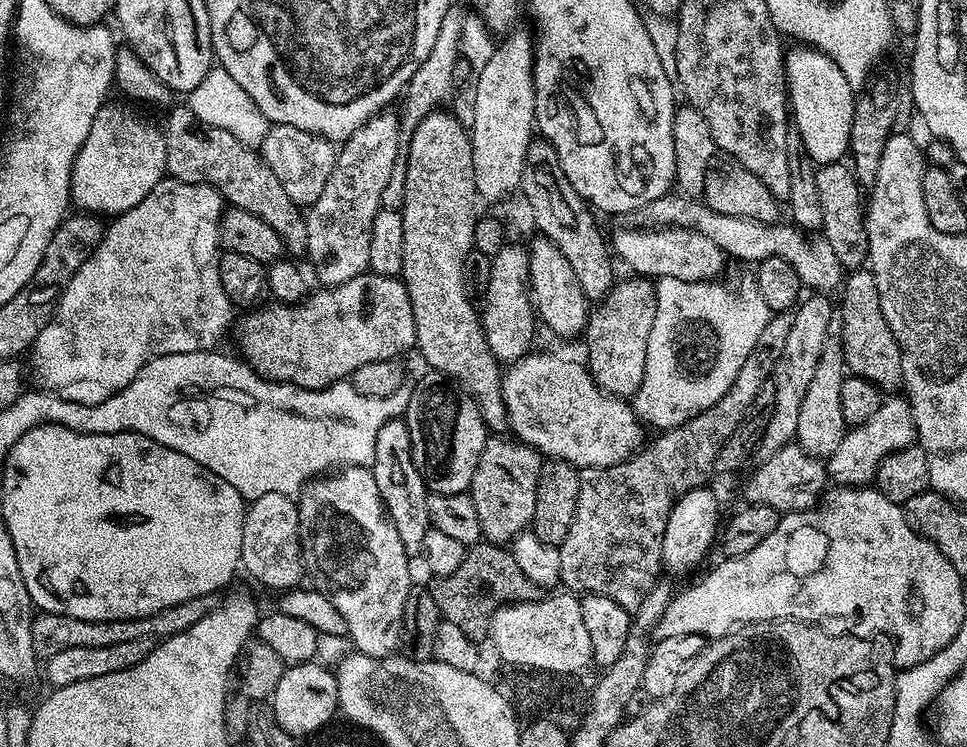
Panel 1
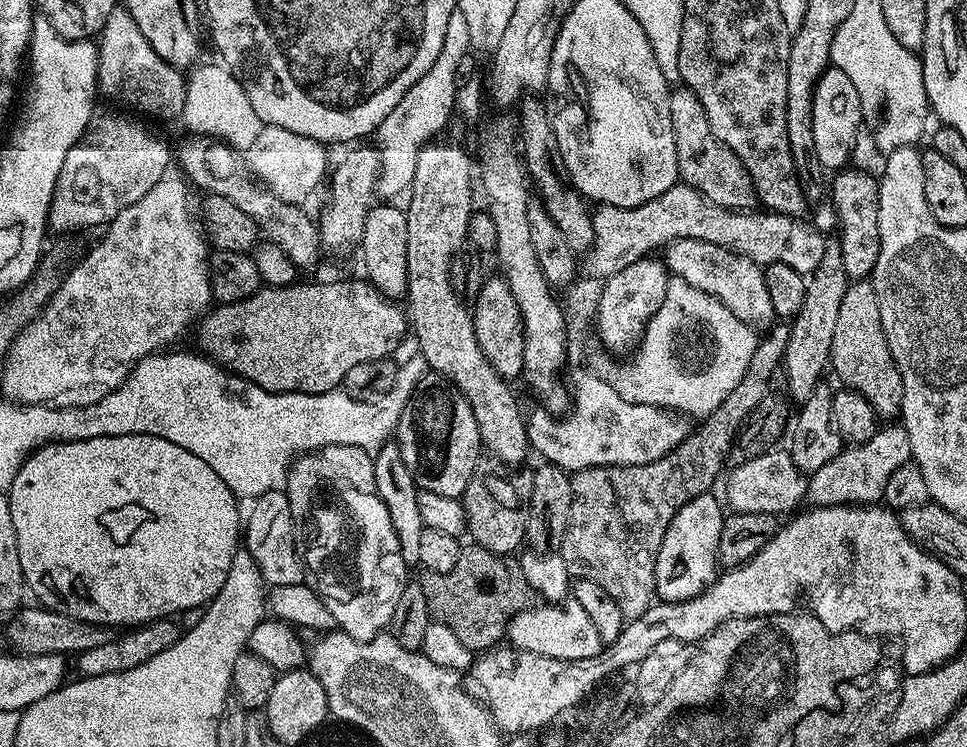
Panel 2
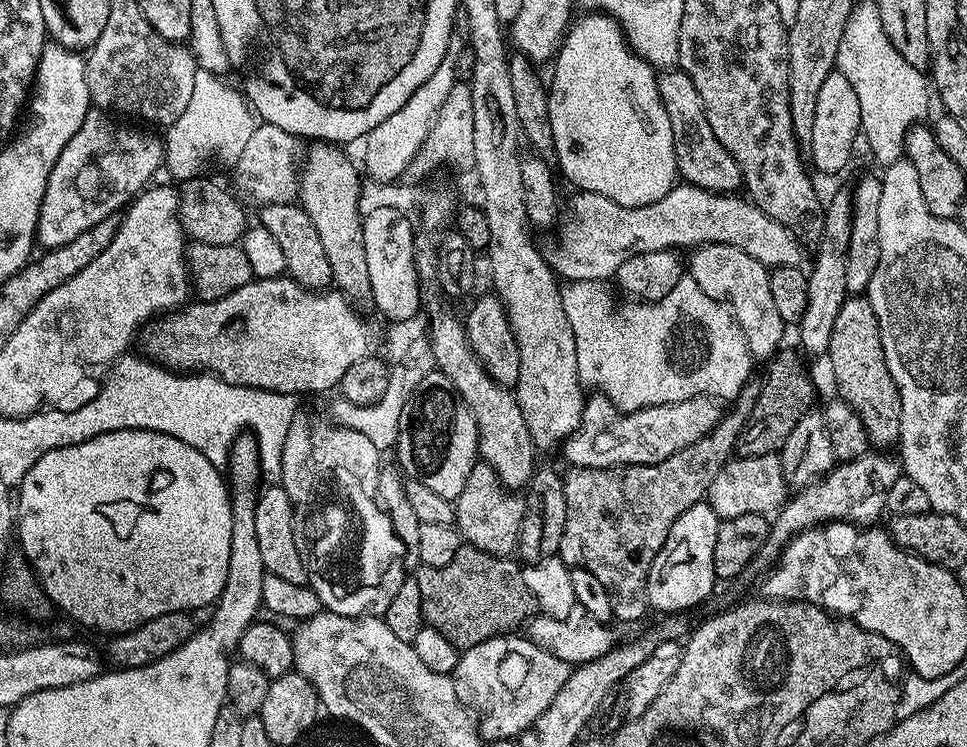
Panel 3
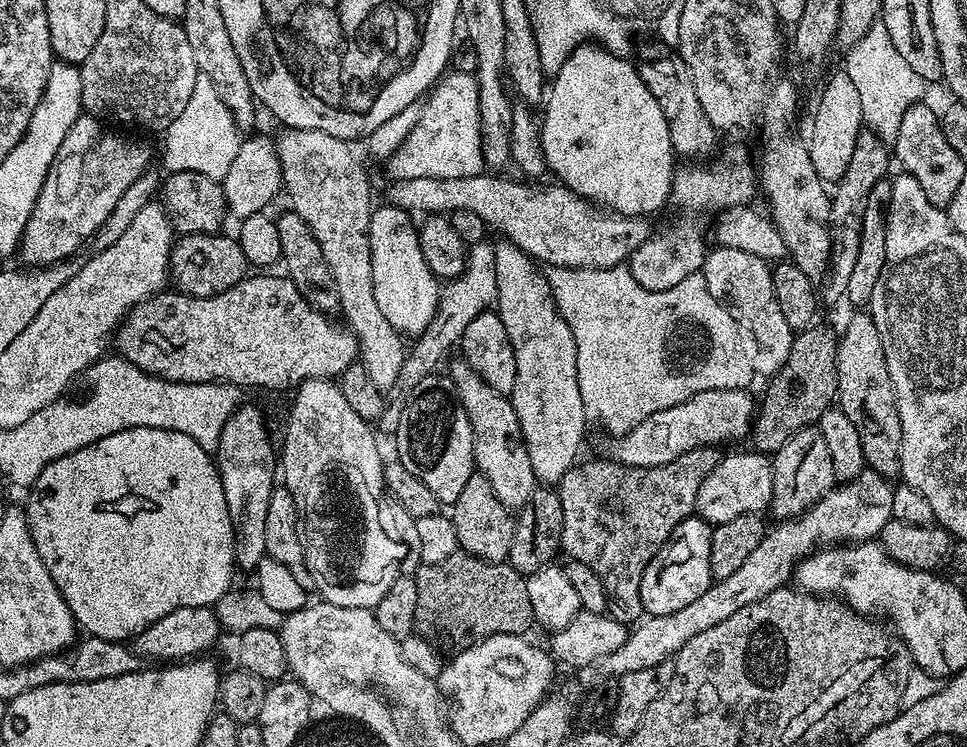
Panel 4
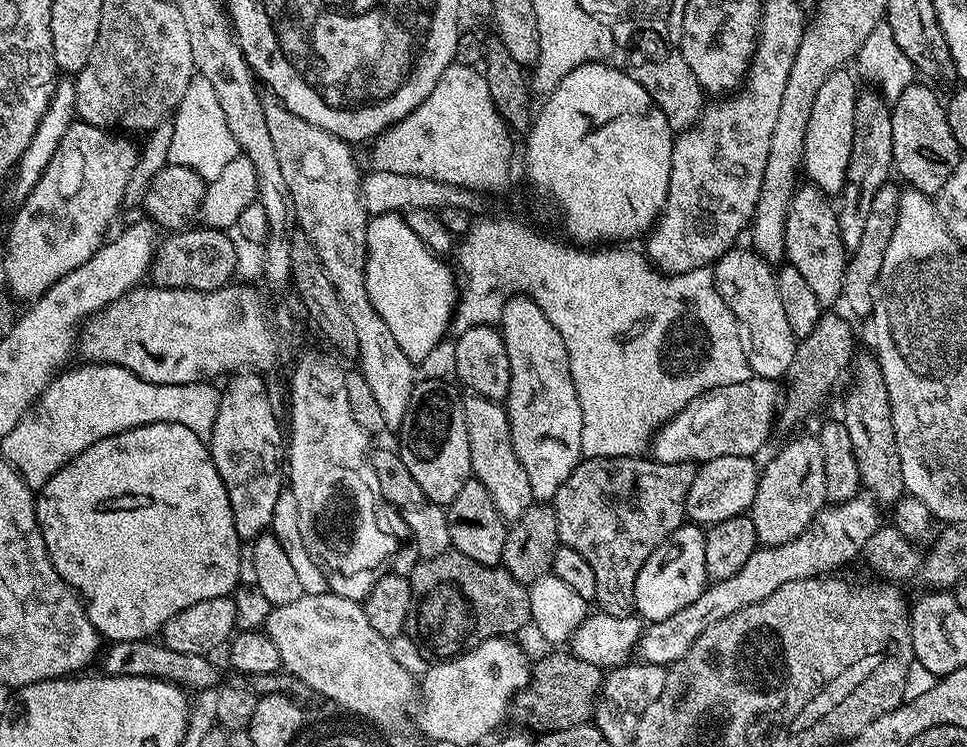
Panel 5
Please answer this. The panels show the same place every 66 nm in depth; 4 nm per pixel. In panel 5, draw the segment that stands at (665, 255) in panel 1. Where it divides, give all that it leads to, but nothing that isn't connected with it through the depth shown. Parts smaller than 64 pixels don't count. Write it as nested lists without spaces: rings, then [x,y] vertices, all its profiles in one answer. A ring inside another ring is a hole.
[[[733,246],[725,256],[716,261],[716,289],[718,294],[722,294],[726,306],[736,316],[741,329],[746,333],[752,375],[760,376],[763,380],[779,381],[787,377],[790,362],[794,362],[798,337],[794,330],[790,330],[790,322],[782,307],[782,298],[778,298],[773,265],[764,260],[759,253],[747,247],[740,247]]]

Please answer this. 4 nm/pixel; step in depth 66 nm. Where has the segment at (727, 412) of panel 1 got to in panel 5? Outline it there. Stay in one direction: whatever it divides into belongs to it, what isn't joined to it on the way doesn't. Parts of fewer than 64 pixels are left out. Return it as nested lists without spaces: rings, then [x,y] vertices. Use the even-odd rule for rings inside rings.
[[[643,455],[589,456],[581,459],[570,478],[558,486],[558,494],[550,503],[558,518],[560,543],[565,548],[578,550],[578,554],[590,562],[590,570],[594,570],[594,579],[598,581],[595,603],[599,611],[614,618],[633,615],[636,607],[634,582],[638,582],[638,570],[642,570],[646,558],[650,558],[650,554],[654,554],[654,550],[658,550],[658,546],[662,546],[662,542],[685,523],[684,499],[690,492],[696,470],[697,465],[692,462],[660,464]]]

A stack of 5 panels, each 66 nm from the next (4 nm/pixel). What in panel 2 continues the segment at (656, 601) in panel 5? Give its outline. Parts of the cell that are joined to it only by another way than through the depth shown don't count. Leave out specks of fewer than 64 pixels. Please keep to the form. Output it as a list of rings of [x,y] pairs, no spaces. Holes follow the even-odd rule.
[[[707,492],[686,502],[686,506],[674,514],[666,530],[666,538],[662,538],[662,550],[658,550],[654,566],[654,582],[657,597],[663,603],[686,602],[702,594],[718,575],[716,551],[726,512],[722,504],[720,509],[720,504],[714,497],[712,492]]]

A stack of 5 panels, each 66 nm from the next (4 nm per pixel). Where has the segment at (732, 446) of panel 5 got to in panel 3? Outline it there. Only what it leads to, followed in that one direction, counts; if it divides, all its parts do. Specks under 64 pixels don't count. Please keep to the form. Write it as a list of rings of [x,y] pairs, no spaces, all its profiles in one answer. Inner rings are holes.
[[[592,394],[584,401],[578,430],[564,441],[562,451],[569,460],[567,463],[573,468],[657,464],[713,432],[721,415],[721,401],[711,396],[695,396],[682,402],[659,404],[637,412],[619,412],[610,398]]]

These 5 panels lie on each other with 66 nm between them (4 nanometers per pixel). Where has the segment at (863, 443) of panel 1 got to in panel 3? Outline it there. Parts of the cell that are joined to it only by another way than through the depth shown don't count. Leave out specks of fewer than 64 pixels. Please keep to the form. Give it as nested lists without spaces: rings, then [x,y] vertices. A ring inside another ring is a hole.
[[[870,450],[853,460],[837,463],[810,486],[799,489],[775,513],[768,529],[766,543],[756,555],[755,567],[767,569],[775,564],[780,559],[780,554],[787,546],[788,541],[808,528],[819,528],[833,522],[857,526],[875,525],[879,521],[876,519],[882,514],[885,515],[890,486],[894,486],[894,482],[898,482],[898,478],[902,475],[902,465],[899,459],[895,455],[884,455],[888,454],[880,450]]]

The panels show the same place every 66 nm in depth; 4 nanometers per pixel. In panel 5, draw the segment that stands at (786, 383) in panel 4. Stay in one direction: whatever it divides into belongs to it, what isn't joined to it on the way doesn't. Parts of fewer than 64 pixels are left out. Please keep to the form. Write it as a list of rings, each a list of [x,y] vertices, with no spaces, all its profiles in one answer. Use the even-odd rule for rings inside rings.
[[[836,310],[825,311],[818,318],[818,326],[810,330],[797,343],[794,362],[790,362],[790,370],[786,383],[782,388],[782,407],[778,412],[779,427],[796,428],[807,416],[812,416],[820,408],[820,403],[832,392],[832,387],[840,380],[840,375],[849,371],[854,360],[856,348],[856,332],[852,329],[853,321],[847,315],[839,316]]]

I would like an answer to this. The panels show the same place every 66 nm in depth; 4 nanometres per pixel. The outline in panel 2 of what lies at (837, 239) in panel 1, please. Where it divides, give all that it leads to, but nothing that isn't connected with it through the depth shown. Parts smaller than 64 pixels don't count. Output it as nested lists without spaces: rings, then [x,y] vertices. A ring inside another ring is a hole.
[[[845,167],[837,171],[832,180],[832,208],[836,211],[836,220],[840,223],[840,249],[842,266],[849,281],[871,277],[878,262],[880,235],[878,234],[878,190],[880,181],[875,175],[863,172],[860,168]]]

